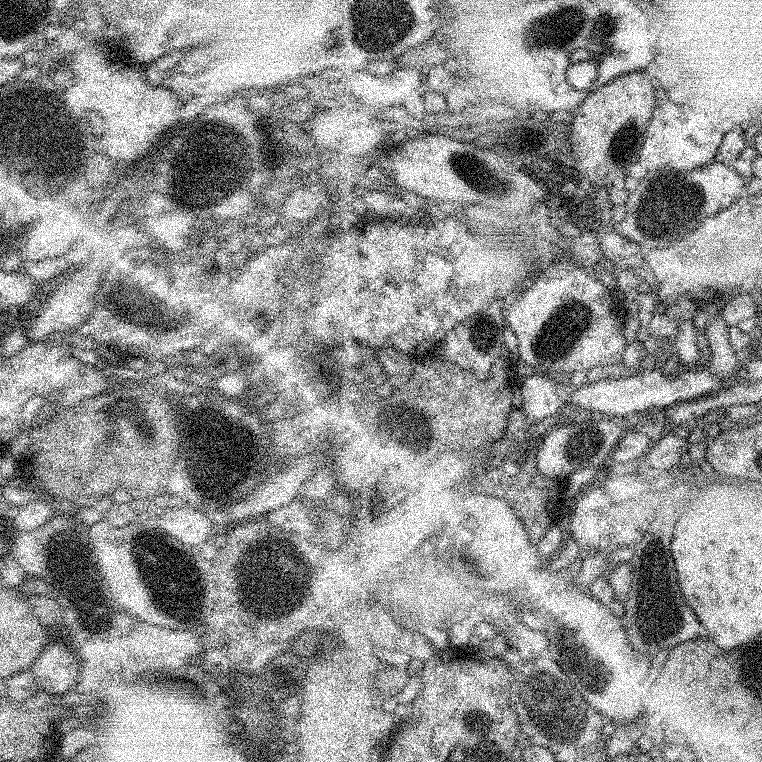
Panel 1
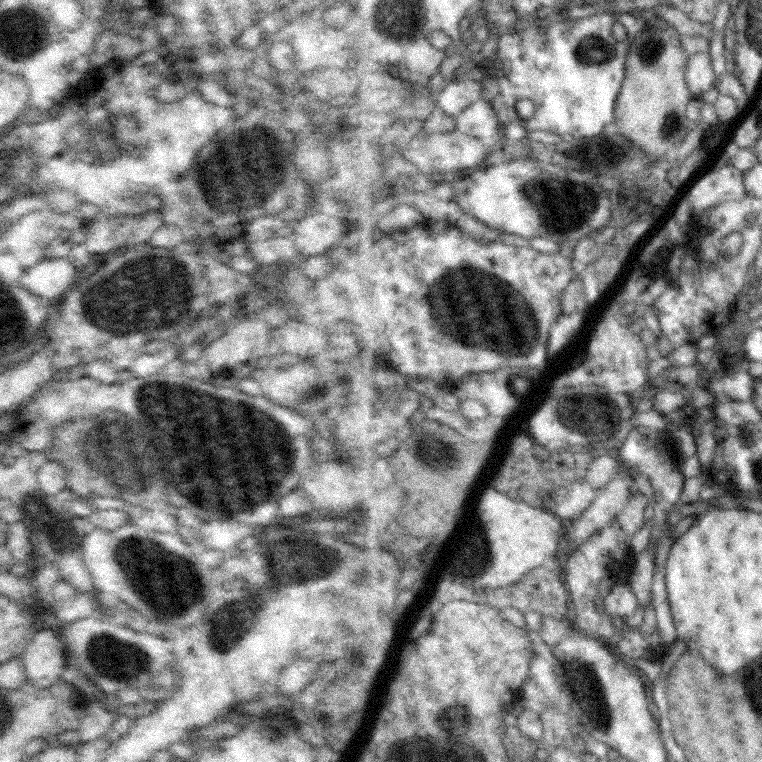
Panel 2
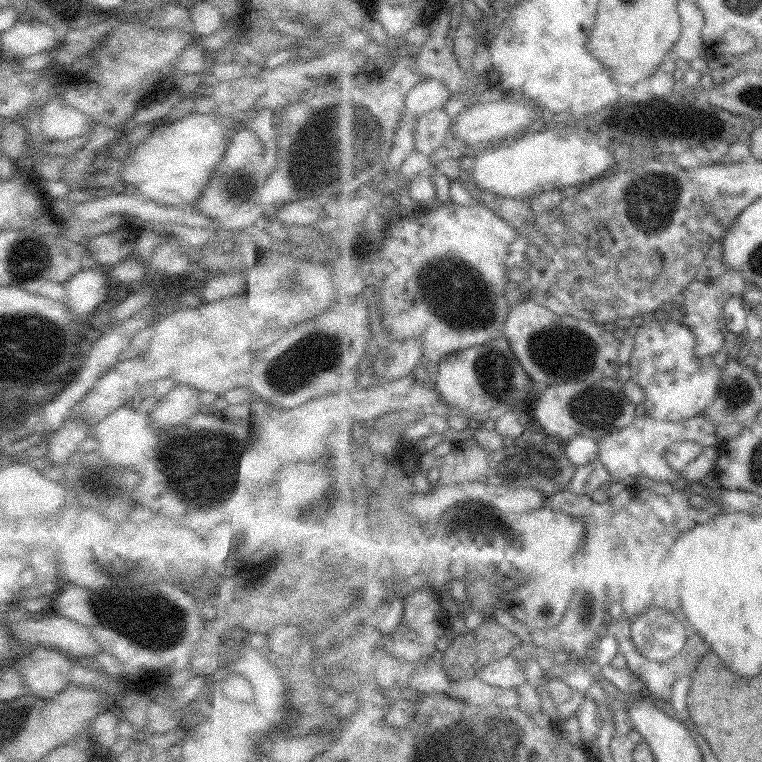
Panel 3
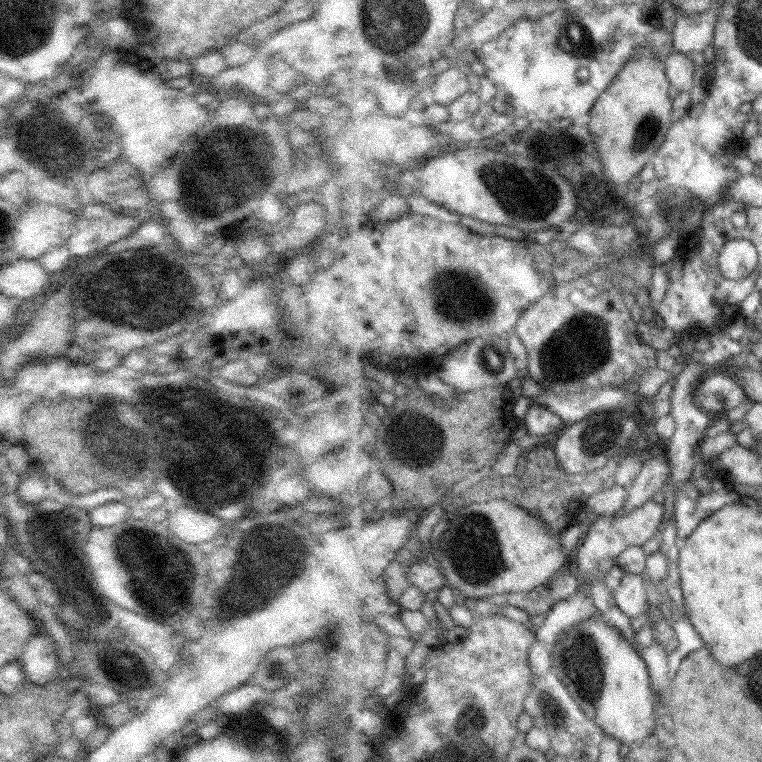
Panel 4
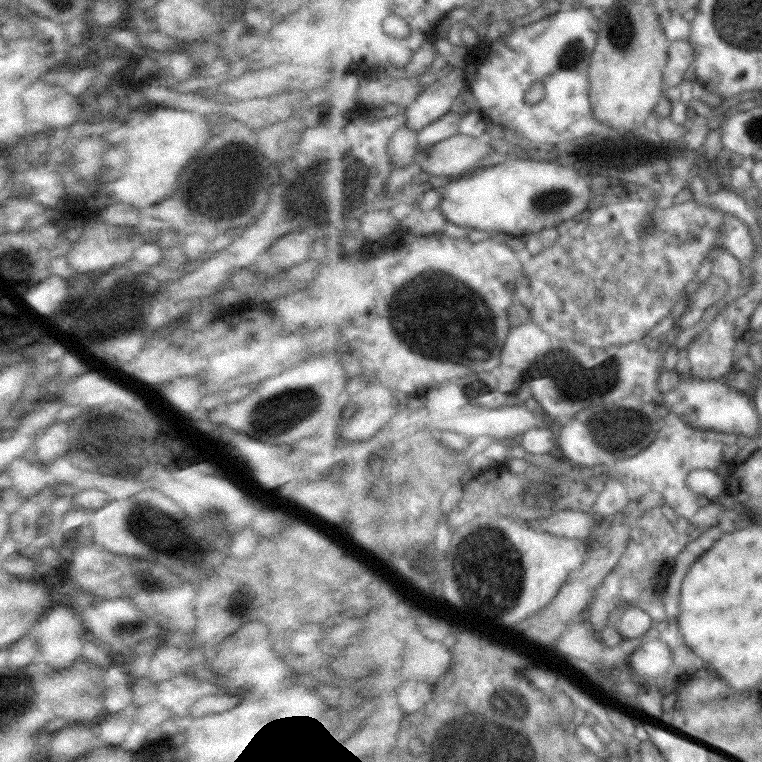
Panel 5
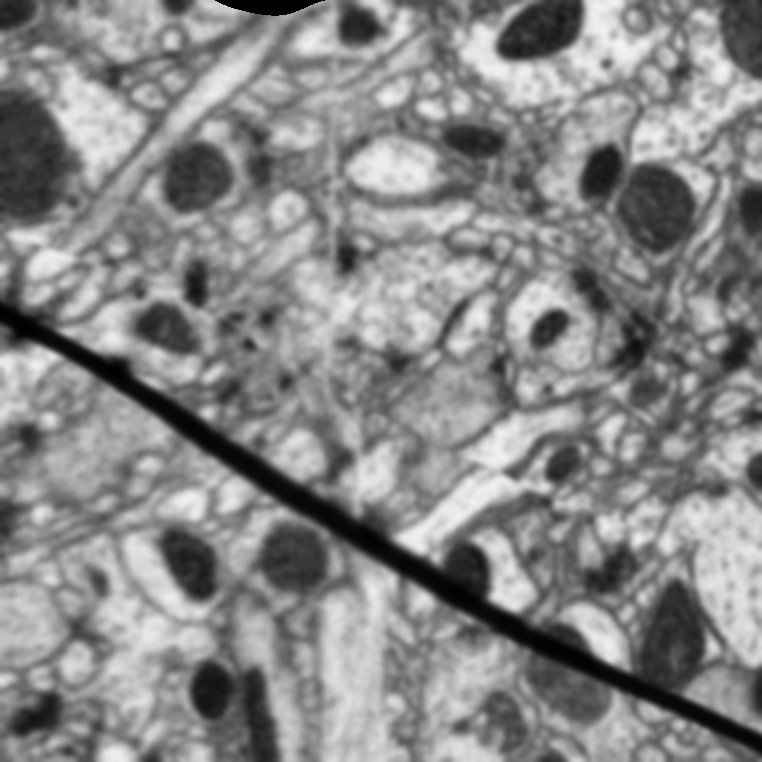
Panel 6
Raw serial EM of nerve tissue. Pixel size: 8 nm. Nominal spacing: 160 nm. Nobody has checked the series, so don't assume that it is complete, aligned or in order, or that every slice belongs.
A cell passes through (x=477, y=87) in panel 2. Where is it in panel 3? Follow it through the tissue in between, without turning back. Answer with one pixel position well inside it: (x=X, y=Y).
(x=431, y=94)

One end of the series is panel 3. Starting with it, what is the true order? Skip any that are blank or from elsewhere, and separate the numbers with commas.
3, 5, 2, 4, 1, 6

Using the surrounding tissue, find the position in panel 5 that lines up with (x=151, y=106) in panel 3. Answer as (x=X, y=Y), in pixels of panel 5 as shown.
(x=140, y=109)

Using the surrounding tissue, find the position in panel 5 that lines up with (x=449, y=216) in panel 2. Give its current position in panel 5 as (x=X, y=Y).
(x=415, y=219)

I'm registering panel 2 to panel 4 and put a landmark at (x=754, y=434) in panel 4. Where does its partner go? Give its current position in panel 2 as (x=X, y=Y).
(x=743, y=427)

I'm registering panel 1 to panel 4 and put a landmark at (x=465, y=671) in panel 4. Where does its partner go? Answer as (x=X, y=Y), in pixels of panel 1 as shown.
(x=474, y=677)

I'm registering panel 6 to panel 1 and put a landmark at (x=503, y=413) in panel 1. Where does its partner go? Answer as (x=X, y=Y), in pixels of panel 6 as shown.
(x=485, y=429)

